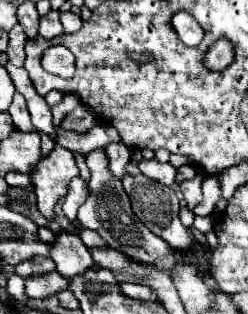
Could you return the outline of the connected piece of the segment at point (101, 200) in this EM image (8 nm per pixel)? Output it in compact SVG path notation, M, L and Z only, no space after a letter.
M105 149L101 151L91 151L87 153L87 165L91 169L91 179L89 179L89 197L87 201L79 207L79 223L95 233L101 235L101 239L111 247L117 249L121 253L127 255L137 255L141 261L145 263L155 263L159 265L159 269L163 269L165 273L169 273L175 265L175 255L173 251L169 251L169 247L165 247L165 243L161 243L161 239L157 239L157 235L153 235L139 219L137 215L133 215L129 197L121 185L121 179L115 177L109 171L109 159Z

